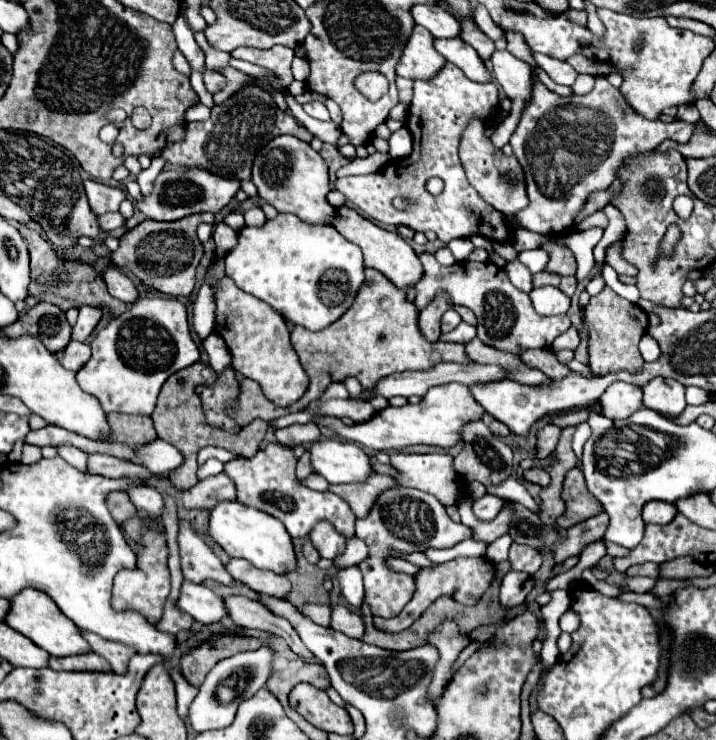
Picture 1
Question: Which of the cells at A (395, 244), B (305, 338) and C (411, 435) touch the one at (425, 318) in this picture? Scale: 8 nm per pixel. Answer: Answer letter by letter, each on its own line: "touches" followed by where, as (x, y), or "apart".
A: apart
B: touches (420, 331)
C: apart

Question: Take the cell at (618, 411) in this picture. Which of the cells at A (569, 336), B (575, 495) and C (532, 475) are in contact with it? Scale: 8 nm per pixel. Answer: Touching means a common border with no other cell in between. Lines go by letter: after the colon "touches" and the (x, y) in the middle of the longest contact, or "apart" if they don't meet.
A: apart
B: apart
C: apart

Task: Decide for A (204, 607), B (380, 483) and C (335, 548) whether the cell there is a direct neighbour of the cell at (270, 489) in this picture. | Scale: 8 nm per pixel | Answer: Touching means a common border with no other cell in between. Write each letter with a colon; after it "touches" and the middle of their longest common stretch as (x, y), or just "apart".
A: apart
B: touches (344, 500)
C: touches (331, 525)

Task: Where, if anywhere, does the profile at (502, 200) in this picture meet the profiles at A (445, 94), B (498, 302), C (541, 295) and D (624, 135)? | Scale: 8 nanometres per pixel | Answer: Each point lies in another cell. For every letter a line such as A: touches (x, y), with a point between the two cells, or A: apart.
A: touches (465, 172)
B: apart
C: apart
D: touches (525, 183)

